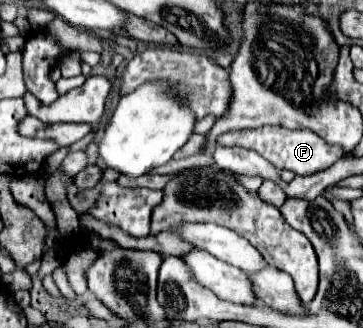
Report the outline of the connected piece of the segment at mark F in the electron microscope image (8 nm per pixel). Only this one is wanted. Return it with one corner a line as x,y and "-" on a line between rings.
261,126
255,130
235,130
225,132
217,138
219,146
243,146
247,150
255,150
265,160
269,160
277,170
291,170
297,176
309,176
321,170
327,170
333,166
339,158
345,156
345,150
341,146
327,144
323,138
319,138
311,130
289,130
279,126

